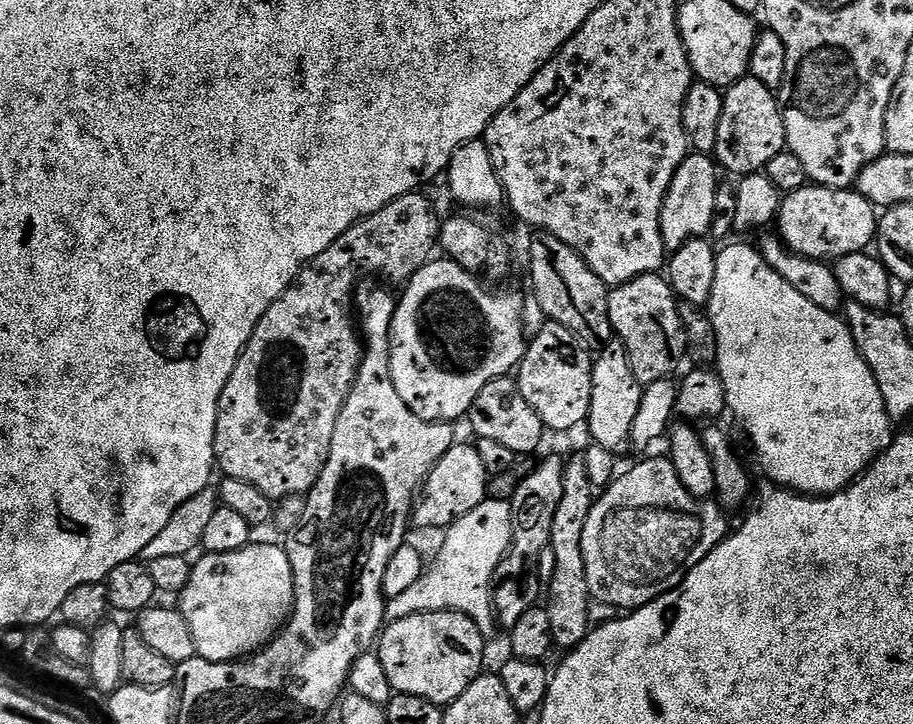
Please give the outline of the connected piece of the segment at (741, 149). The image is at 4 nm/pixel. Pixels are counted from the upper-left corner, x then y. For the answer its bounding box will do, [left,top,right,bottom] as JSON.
[714,75,786,178]

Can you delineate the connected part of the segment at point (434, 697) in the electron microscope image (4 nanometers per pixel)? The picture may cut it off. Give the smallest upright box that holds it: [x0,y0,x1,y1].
[378,612,486,706]

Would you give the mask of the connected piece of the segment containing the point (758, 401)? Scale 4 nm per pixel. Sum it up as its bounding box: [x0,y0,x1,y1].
[706,243,894,496]

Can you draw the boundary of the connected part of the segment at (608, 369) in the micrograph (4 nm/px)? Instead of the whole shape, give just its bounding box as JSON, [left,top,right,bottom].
[586,342,642,454]

